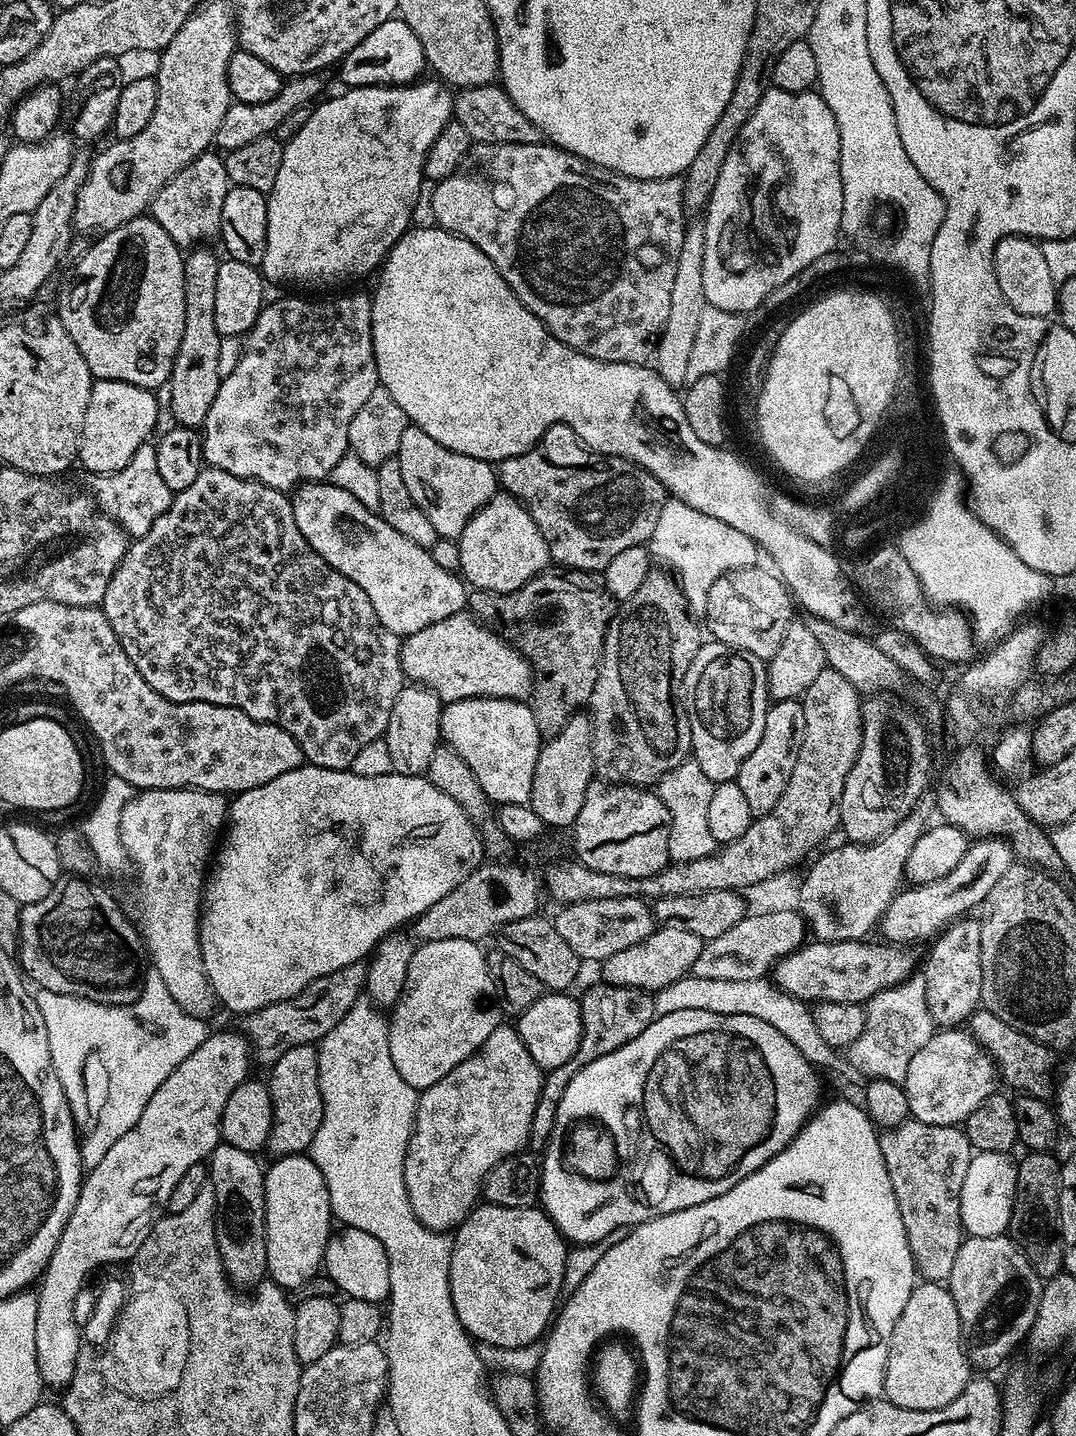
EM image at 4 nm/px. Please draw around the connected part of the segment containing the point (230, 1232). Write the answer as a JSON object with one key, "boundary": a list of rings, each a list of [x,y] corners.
{"boundary":[[[226,1143],[217,1144],[210,1159],[207,1161],[210,1173],[210,1183],[214,1186],[214,1198],[216,1199],[216,1241],[218,1242],[218,1254],[222,1258],[224,1272],[229,1282],[234,1286],[249,1284],[255,1286],[265,1279],[268,1271],[266,1262],[266,1222],[264,1221],[264,1173],[256,1161],[257,1157],[246,1150],[238,1150],[238,1146],[230,1146]]]}

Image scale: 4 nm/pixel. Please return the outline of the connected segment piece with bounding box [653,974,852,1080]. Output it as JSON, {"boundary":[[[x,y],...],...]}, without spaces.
{"boundary":[[[686,975],[671,983],[670,986],[661,988],[653,995],[655,1012],[657,1016],[672,1014],[677,1010],[710,1010],[720,1014],[746,1014],[747,1017],[756,1017],[770,1023],[774,1029],[796,1046],[801,1054],[817,1069],[830,1070],[840,1080],[851,1078],[851,1064],[837,1049],[830,1048],[818,1034],[818,1028],[809,1005],[794,999],[776,987],[767,977],[762,979],[708,979]]]}

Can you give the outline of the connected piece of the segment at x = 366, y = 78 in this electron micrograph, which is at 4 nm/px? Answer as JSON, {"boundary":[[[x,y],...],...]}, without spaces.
{"boundary":[[[393,18],[382,22],[354,46],[339,61],[340,80],[345,89],[349,88],[383,88],[389,85],[407,85],[419,81],[425,75],[424,51],[422,42],[418,42],[418,34],[406,26],[406,22]]]}

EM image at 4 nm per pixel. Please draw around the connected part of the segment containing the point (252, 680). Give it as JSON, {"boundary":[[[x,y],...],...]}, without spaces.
{"boundary":[[[207,466],[201,468],[198,478],[194,478],[186,490],[173,495],[172,505],[166,514],[162,514],[162,518],[158,518],[146,534],[135,537],[129,543],[118,570],[114,570],[114,578],[110,578],[110,586],[106,586],[102,607],[114,634],[120,639],[122,650],[126,650],[126,658],[134,662],[138,674],[142,674],[148,685],[162,694],[162,698],[170,702],[210,702],[237,708],[258,722],[278,726],[298,742],[305,761],[319,768],[351,769],[355,756],[368,743],[383,737],[390,722],[390,710],[394,710],[394,698],[398,698],[406,686],[400,661],[401,637],[382,626],[362,586],[350,582],[350,578],[330,567],[310,546],[310,542],[302,538],[298,522],[294,522],[291,499],[276,488],[226,474],[226,470]]]}

